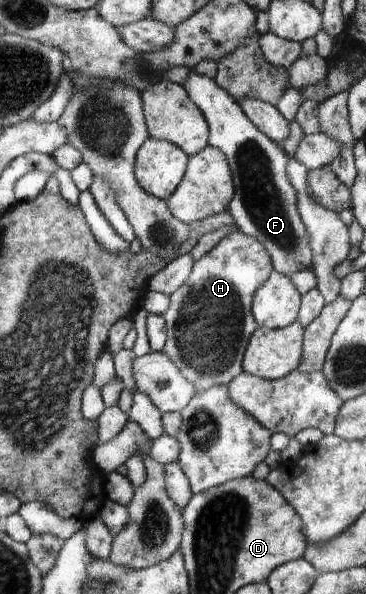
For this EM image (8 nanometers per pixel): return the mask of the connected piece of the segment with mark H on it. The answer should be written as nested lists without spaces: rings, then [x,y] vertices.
[[[239,231],[238,233],[232,233],[224,237],[206,256],[197,260],[187,283],[171,296],[170,308],[166,311],[166,314],[163,314],[164,320],[167,320],[168,327],[167,343],[165,346],[166,352],[174,361],[174,364],[178,366],[180,372],[182,372],[190,382],[195,384],[197,392],[210,390],[216,385],[229,385],[239,374],[244,372],[243,360],[247,354],[248,345],[251,342],[252,335],[260,328],[260,324],[258,324],[253,313],[253,300],[255,299],[256,292],[267,283],[267,280],[271,278],[271,274],[274,270],[275,266],[266,246],[259,240],[256,240],[256,237],[248,236],[242,231]]]

